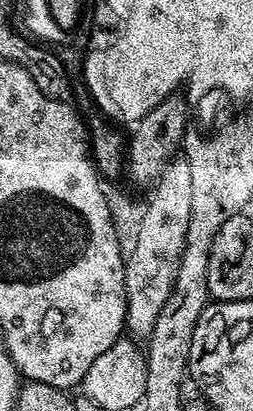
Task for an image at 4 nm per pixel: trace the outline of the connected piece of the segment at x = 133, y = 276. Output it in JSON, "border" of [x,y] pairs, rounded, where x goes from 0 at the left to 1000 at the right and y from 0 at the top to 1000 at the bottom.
{"border":[[[692,380],[652,404],[609,455],[585,479],[601,504],[569,533],[538,620],[522,645],[494,659],[498,800],[518,818],[553,825],[589,822],[621,769],[676,723],[696,659],[723,620],[759,513],[759,423],[731,380]]]}

